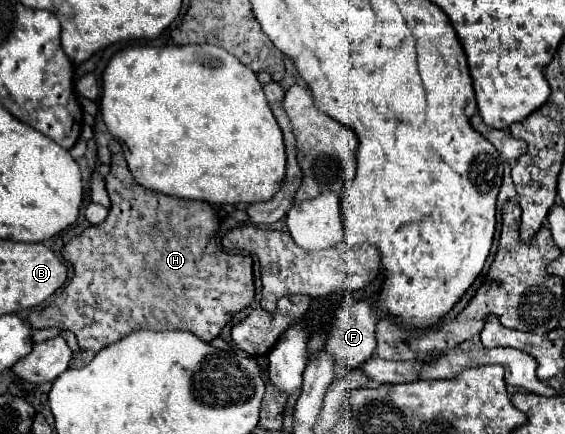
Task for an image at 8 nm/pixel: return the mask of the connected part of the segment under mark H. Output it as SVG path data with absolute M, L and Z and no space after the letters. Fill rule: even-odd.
M111 139L109 149L113 153L111 171L105 177L105 187L111 199L109 215L103 223L87 227L63 247L61 253L73 265L75 275L53 299L53 303L49 303L45 309L33 309L27 319L33 329L57 327L75 333L79 351L71 359L73 368L87 365L97 351L137 329L189 329L197 333L199 339L211 343L227 321L235 313L249 307L255 297L251 257L225 253L215 241L215 231L219 229L217 213L203 201L177 199L139 185L125 163L119 141Z

